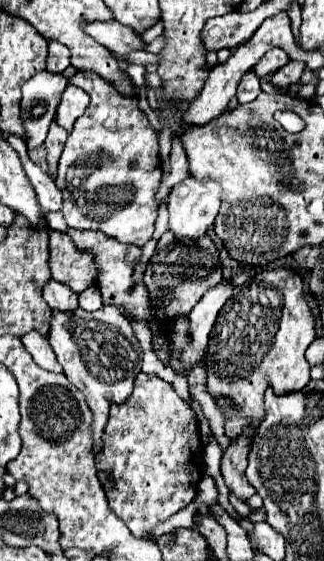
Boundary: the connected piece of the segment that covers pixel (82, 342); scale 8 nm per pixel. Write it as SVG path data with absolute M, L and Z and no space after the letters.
M103 305L89 313L77 309L75 313L51 315L49 343L61 363L67 379L85 395L89 409L95 413L95 425L91 425L91 437L95 441L95 455L101 453L103 429L109 419L109 405L125 401L133 391L135 375L141 371L143 351L131 329L131 323L121 315L119 307Z

